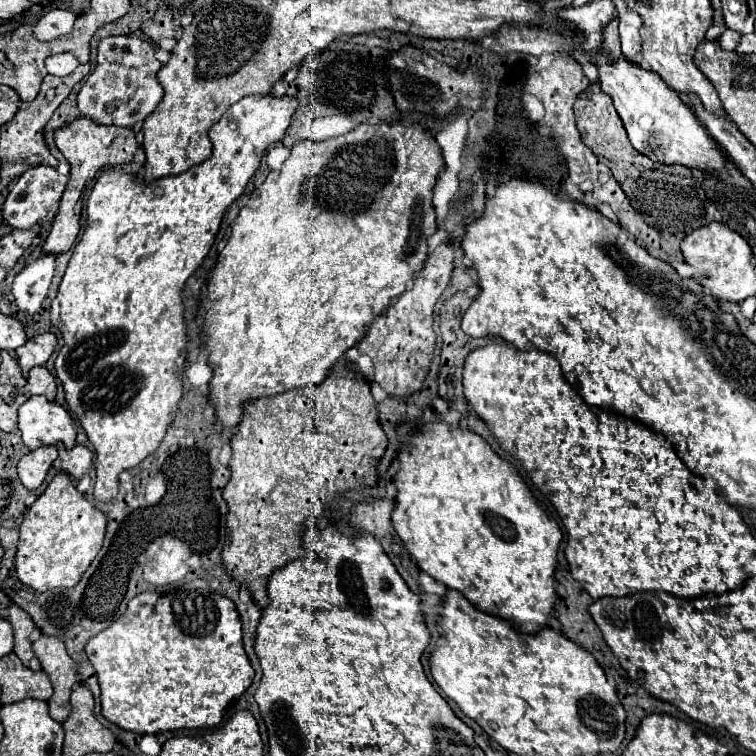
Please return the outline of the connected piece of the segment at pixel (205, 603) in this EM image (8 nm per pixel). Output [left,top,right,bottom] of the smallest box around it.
[86,578,254,734]

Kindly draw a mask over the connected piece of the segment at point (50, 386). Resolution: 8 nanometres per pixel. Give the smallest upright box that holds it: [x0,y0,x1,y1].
[20,366,56,400]

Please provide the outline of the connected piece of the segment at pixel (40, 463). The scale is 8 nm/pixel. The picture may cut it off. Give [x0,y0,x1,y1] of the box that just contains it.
[18,446,56,490]

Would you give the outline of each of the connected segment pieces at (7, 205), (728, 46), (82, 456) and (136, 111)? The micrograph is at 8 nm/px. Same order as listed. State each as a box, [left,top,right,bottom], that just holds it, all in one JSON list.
[[4,166,68,230],[718,30,740,50],[58,444,92,480],[78,36,164,128]]

